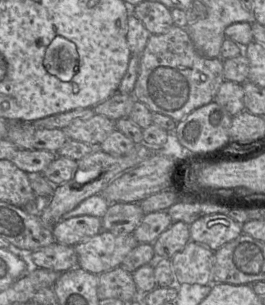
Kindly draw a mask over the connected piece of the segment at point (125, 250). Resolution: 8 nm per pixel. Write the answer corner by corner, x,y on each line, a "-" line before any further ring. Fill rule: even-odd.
101,231
74,246
78,257
78,267
100,275
119,267
137,244
139,243
133,234

